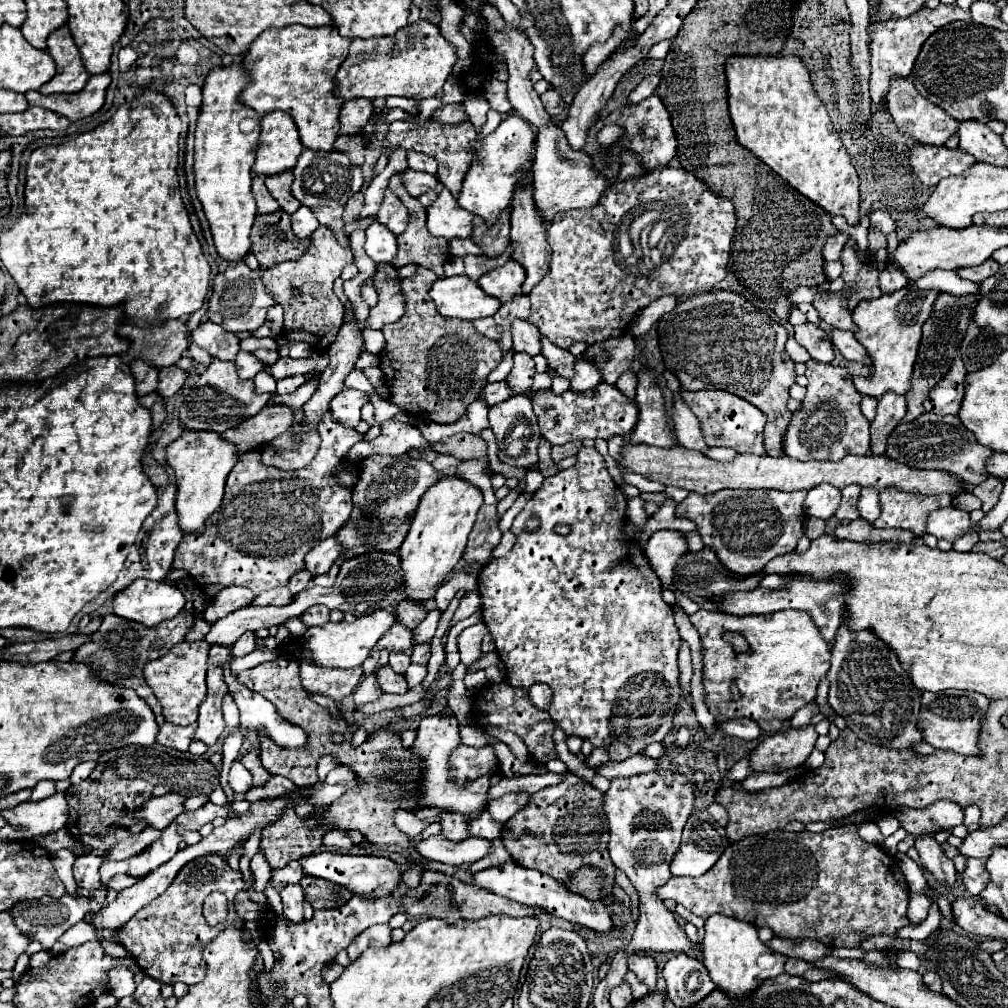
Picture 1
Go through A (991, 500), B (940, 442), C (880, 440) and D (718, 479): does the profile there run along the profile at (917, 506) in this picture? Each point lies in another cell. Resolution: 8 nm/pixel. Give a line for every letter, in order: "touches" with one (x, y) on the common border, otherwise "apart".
A: apart
B: apart
C: apart
D: touches (916, 493)

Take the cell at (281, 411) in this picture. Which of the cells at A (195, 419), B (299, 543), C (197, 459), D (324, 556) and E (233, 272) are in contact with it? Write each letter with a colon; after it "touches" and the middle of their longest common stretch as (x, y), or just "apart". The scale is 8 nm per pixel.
A: touches (247, 418)
B: touches (249, 450)
C: touches (231, 442)
D: apart
E: apart

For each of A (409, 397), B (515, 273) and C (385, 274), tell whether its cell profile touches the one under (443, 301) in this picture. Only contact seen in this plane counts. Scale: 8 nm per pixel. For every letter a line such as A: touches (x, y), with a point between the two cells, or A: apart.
A: touches (438, 310)
B: touches (488, 293)
C: apart

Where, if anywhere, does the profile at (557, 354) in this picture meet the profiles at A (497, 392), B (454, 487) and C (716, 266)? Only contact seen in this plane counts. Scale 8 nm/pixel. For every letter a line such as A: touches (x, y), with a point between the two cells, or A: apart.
A: apart
B: apart
C: touches (551, 342)

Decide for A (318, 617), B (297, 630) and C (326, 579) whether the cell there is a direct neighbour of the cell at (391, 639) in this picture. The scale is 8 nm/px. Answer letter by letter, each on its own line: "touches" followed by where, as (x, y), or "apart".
A: apart
B: apart
C: apart

